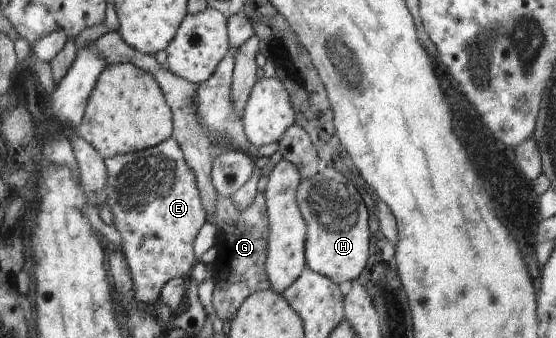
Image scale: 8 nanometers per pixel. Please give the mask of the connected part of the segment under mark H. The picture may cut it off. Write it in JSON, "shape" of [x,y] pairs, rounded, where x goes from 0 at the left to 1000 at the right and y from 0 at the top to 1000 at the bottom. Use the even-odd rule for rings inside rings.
{"shape":[[[590,500],[576,506],[552,536],[543,536],[534,559],[534,607],[556,666],[556,710],[550,725],[550,763],[556,790],[570,808],[583,811],[594,831],[619,837],[638,831],[651,811],[662,772],[665,737],[665,672],[662,624],[637,559],[637,547],[619,530],[608,506]]]}

